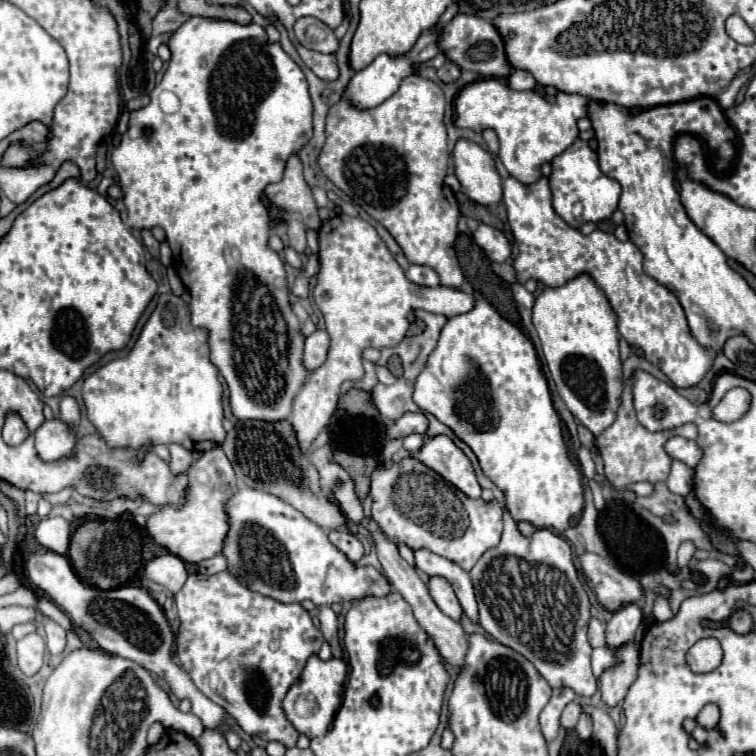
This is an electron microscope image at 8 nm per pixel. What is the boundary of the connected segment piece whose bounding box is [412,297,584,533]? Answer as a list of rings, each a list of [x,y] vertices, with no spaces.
[[[476,297],[472,311],[448,317],[440,331],[436,349],[430,353],[426,367],[416,377],[412,399],[420,411],[434,415],[440,423],[448,425],[454,435],[474,451],[482,473],[502,489],[506,509],[516,523],[528,521],[536,529],[554,529],[556,533],[564,533],[570,519],[582,511],[582,471],[578,471],[568,457],[560,417],[554,411],[536,349],[528,337],[516,325],[502,319],[484,297]]]

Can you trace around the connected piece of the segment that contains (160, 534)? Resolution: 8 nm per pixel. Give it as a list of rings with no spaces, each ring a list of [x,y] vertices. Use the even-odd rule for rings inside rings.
[[[214,447],[192,463],[188,471],[184,505],[160,505],[146,519],[144,529],[154,543],[162,545],[186,563],[200,563],[202,559],[210,559],[212,555],[220,553],[220,543],[224,543],[224,535],[228,533],[228,515],[224,515],[224,499],[228,499],[234,489],[236,475],[232,471],[232,465],[228,463],[224,451],[220,447]]]

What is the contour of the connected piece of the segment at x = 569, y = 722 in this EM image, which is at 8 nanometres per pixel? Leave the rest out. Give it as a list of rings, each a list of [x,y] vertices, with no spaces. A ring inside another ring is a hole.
[[[570,703],[566,705],[566,709],[562,711],[562,717],[560,717],[560,725],[564,729],[574,729],[576,723],[578,723],[578,717],[580,717],[580,705],[578,703]]]

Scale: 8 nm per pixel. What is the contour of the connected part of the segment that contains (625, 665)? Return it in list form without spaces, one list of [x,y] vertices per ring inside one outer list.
[[[634,641],[612,653],[616,657],[616,665],[602,673],[598,687],[602,695],[602,703],[606,707],[616,707],[618,703],[624,701],[628,687],[632,685],[632,679],[636,679],[638,675],[638,663],[640,663],[638,645]]]

